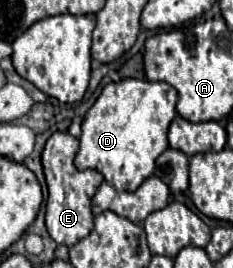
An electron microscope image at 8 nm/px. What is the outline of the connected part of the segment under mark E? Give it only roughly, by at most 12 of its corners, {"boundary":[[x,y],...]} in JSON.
{"boundary":[[54,132],[42,152],[46,228],[64,246],[92,230],[104,176],[76,170],[78,140]]}

